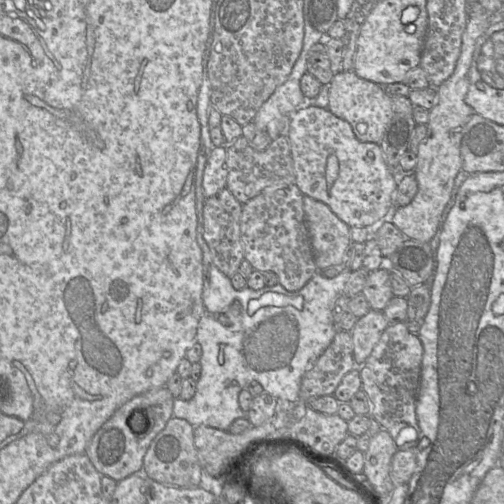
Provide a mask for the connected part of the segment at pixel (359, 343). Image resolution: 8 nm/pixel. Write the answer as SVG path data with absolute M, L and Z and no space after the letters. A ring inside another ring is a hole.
M371 309L366 315L358 318L349 332L353 340L353 357L357 366L361 366L370 356L389 323L383 310Z

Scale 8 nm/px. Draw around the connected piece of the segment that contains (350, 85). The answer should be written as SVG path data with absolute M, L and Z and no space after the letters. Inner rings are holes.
M354 71L335 73L329 84L328 110L338 118L347 121L355 137L361 142L380 144L395 112L389 94L371 81L358 77Z

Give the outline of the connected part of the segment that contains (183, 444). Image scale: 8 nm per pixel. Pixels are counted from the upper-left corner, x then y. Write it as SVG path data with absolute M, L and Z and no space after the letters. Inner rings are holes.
M171 417L164 429L152 440L144 455L142 469L144 477L170 487L199 487L203 469L194 443L194 429L188 421Z

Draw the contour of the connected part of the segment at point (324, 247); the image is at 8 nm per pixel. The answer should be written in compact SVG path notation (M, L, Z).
M306 195L303 197L303 209L318 271L342 266L346 249L352 242L350 227L326 204Z

